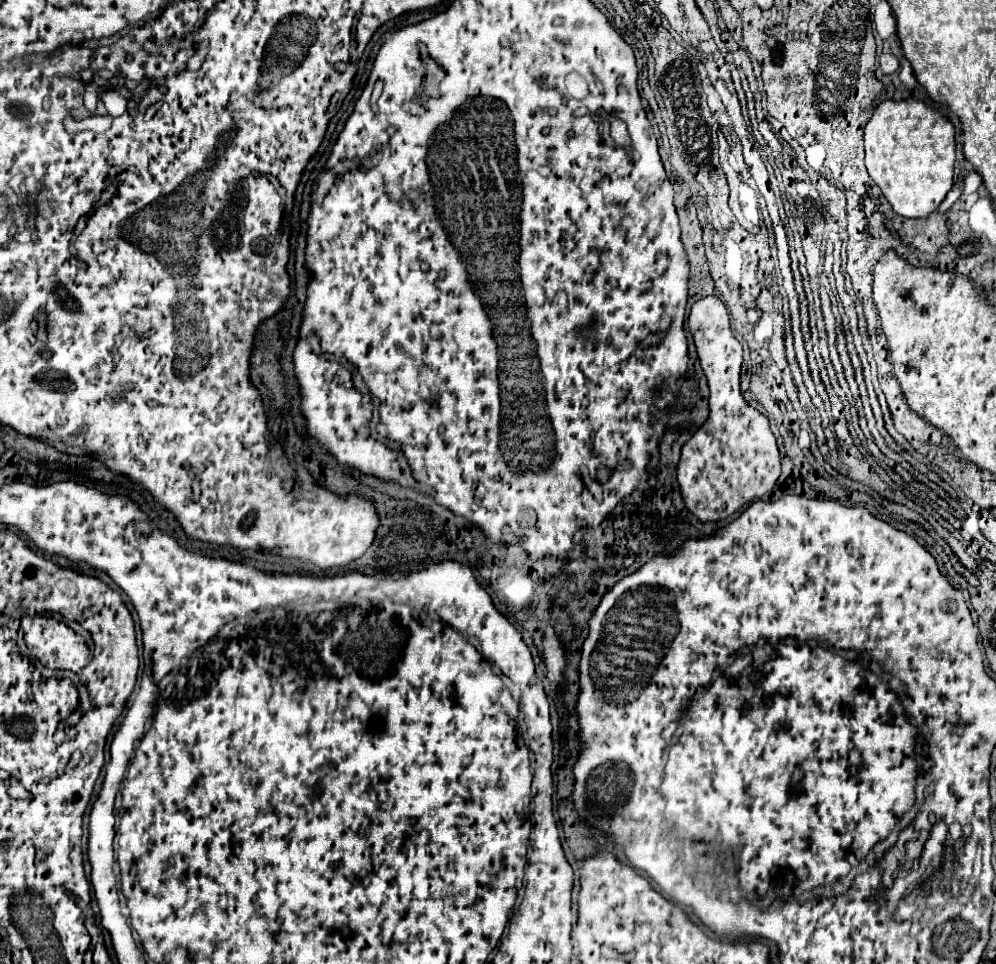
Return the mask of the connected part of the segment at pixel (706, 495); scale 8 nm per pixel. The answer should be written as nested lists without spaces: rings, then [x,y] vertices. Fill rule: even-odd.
[[[700,298],[688,316],[700,366],[710,386],[708,420],[682,446],[678,462],[678,484],[686,508],[702,522],[732,516],[742,506],[770,492],[780,476],[780,452],[768,418],[752,408],[740,392],[742,346],[732,336],[730,316],[722,300]]]

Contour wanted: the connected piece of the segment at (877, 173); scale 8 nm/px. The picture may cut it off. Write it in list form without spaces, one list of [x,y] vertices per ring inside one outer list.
[[[884,100],[864,128],[866,168],[896,214],[926,218],[954,184],[954,126],[922,100]]]

